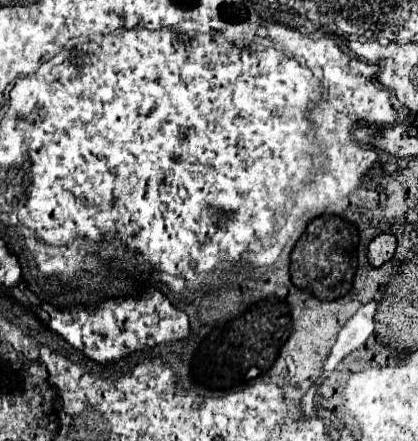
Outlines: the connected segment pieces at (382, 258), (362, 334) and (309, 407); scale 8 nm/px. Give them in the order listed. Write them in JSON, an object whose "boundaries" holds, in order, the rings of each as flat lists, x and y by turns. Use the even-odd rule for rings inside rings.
{"boundaries":[[[383,233,383,235,377,235,369,247,367,247,367,259,369,259,369,265,371,267,379,267,383,265,385,261,389,261,395,253,395,247,397,247,397,239,395,235,391,233]],[[371,301,367,305,363,305,339,331,337,335,337,341,329,353,329,359,325,361,325,375,329,375,337,365,339,361,349,355,351,351,359,349,361,345,365,345,365,341,369,339,369,335,373,333,375,329,375,323,373,323,373,315,375,315,375,309,377,309,377,303]],[[318,386,311,387,307,391,306,395,304,395,304,397,301,399,299,408,305,416,312,415,313,411,315,411,314,408,317,408,318,401,315,400,315,395,317,393,318,393]]]}

